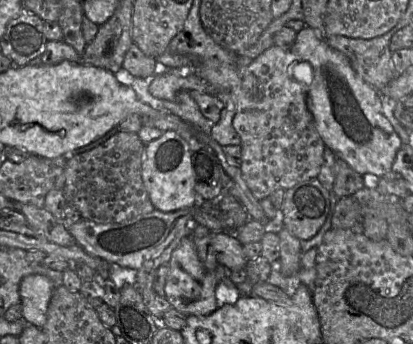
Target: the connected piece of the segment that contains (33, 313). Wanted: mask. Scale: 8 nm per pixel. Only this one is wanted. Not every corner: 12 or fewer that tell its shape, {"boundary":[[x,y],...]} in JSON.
{"boundary":[[44,275],[21,280],[22,318],[42,328],[53,290]]}

